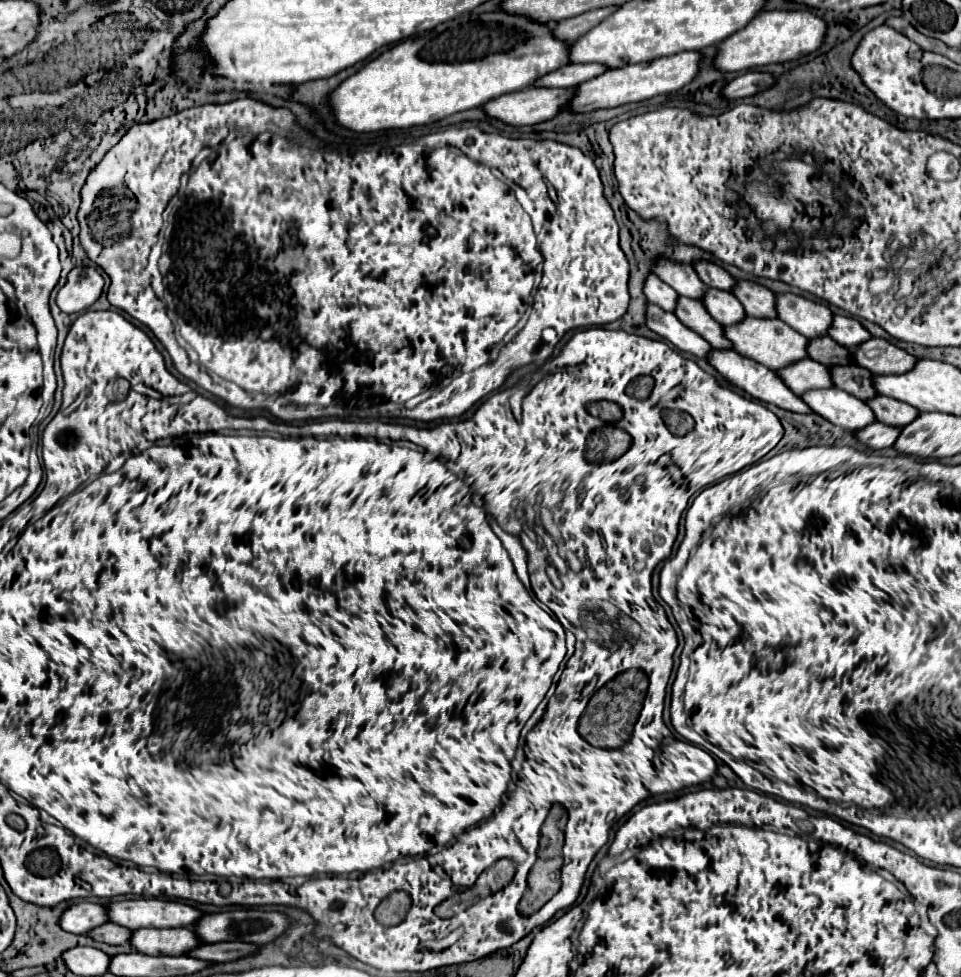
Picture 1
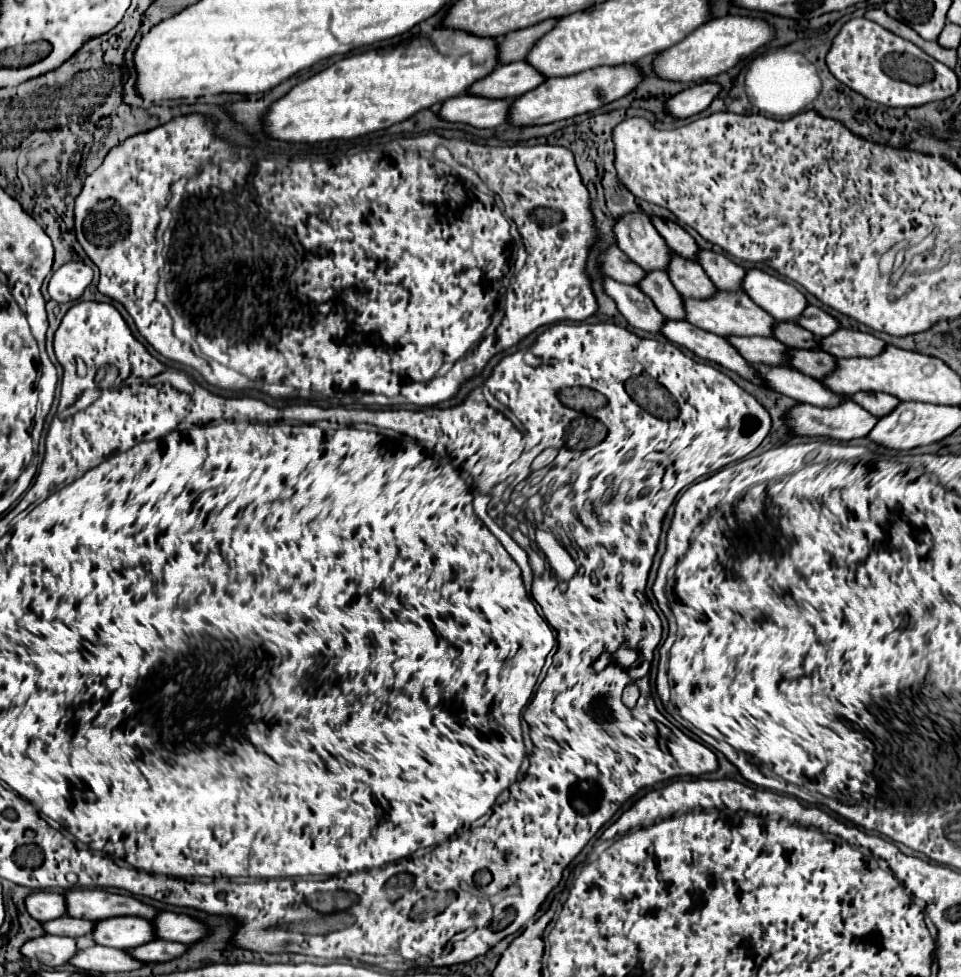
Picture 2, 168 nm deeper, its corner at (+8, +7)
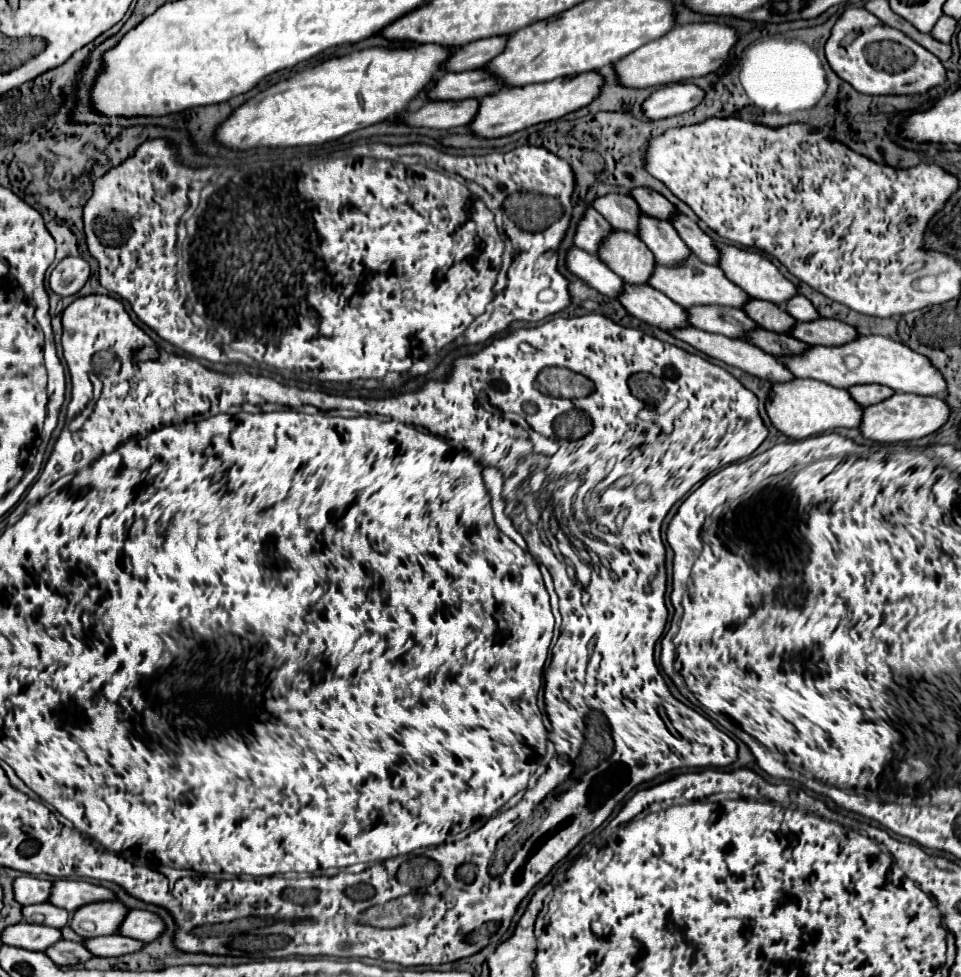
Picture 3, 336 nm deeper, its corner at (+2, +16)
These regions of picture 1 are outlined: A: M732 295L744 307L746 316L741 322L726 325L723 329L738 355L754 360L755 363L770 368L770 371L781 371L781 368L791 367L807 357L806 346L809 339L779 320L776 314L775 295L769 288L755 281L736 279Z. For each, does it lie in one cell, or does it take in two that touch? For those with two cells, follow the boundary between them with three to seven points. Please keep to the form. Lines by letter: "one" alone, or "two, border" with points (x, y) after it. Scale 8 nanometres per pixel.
A: two, border (746, 316), (752, 315), (758, 318), (776, 317)

